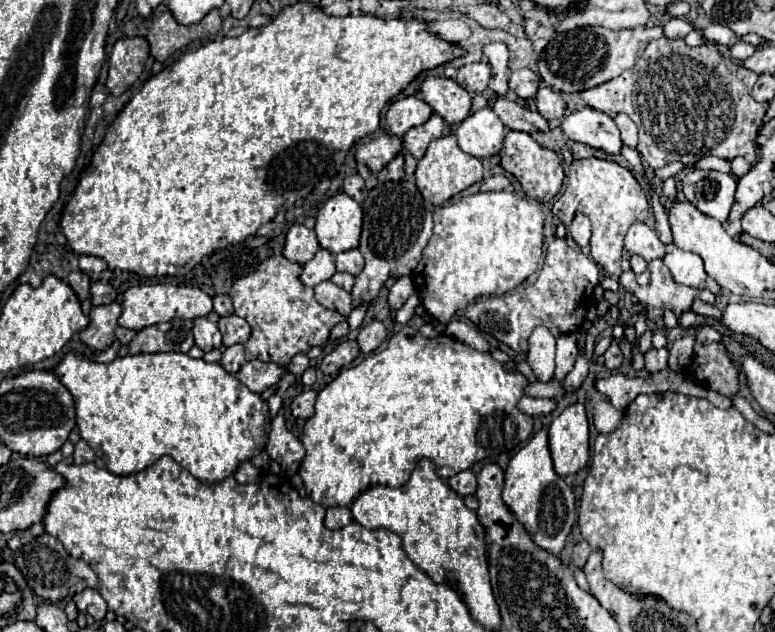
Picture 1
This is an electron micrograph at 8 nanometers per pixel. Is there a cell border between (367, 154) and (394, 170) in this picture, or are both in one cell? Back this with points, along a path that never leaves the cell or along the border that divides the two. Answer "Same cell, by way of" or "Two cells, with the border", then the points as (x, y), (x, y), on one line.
Two cells, with the border (376, 174), (379, 174), (383, 170), (383, 167), (386, 167), (387, 163), (390, 163), (393, 159), (395, 159), (397, 155), (402, 154)

